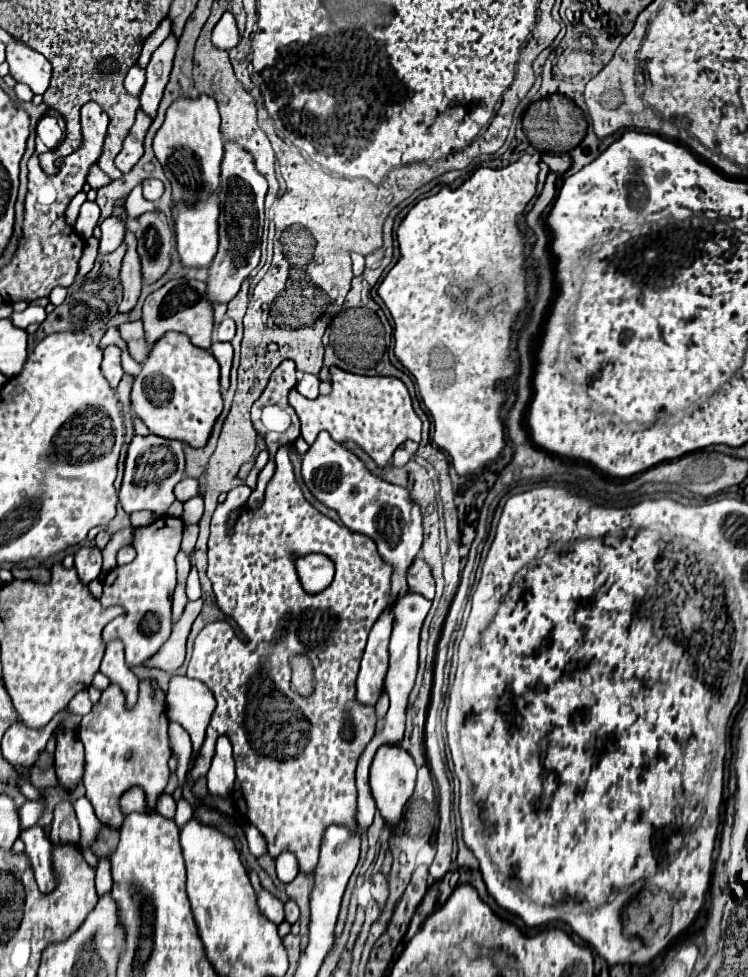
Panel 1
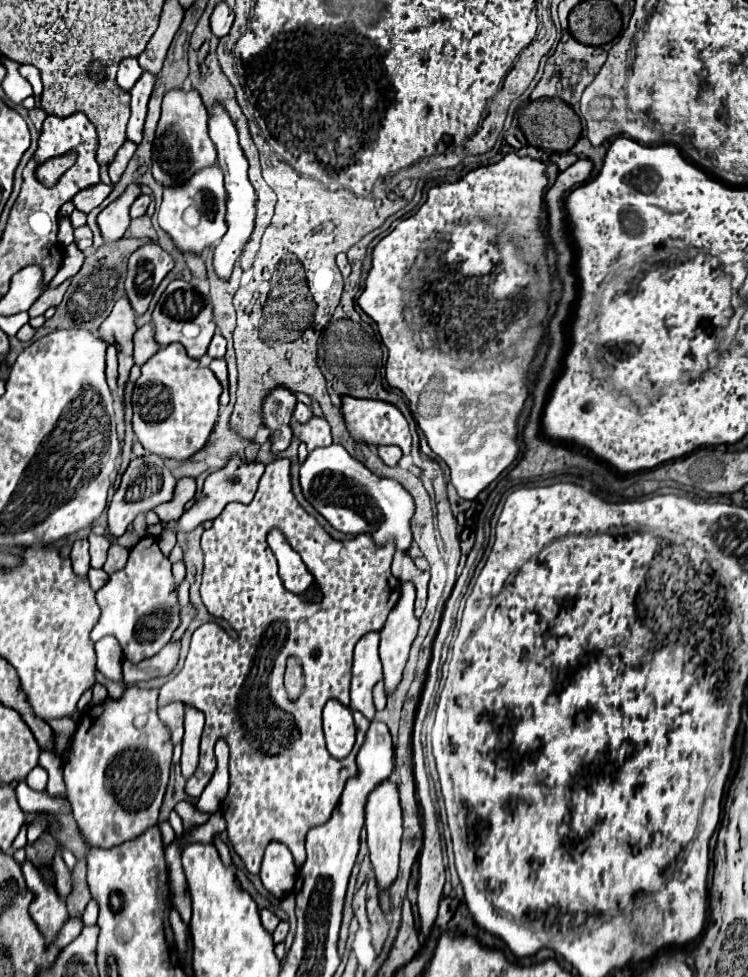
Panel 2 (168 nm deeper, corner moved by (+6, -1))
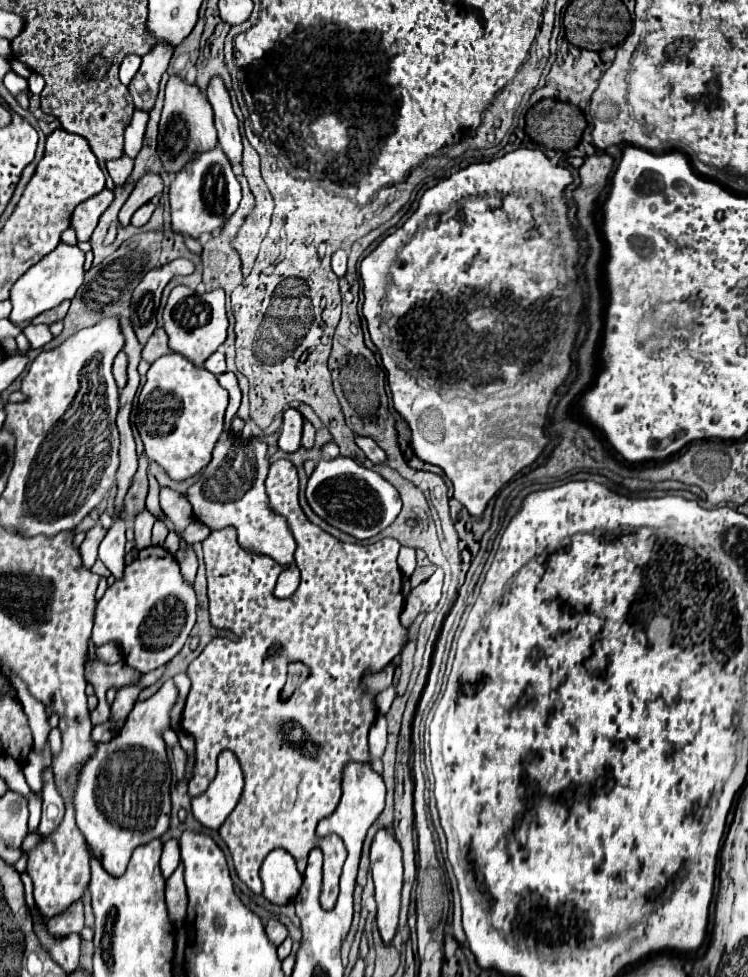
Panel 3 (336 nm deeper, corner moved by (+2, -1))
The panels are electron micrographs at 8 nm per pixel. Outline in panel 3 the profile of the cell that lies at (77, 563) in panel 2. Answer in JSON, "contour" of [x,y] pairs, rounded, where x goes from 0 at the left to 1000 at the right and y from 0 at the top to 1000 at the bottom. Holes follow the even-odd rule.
{"contour":[[[127,536],[122,542],[116,542],[116,549],[108,557],[108,571],[111,571],[111,577],[114,581],[122,581],[130,573],[130,561],[135,557],[135,553],[140,551],[143,542],[135,538],[135,536]]]}

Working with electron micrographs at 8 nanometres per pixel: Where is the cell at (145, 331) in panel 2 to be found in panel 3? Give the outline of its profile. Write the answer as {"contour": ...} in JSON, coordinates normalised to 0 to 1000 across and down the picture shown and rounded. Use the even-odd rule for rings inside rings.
{"contour":[[[210,336],[210,340],[199,346],[199,350],[191,356],[191,368],[205,373],[210,366],[215,366],[221,362],[229,362],[229,358],[223,354],[223,342],[218,336]]]}

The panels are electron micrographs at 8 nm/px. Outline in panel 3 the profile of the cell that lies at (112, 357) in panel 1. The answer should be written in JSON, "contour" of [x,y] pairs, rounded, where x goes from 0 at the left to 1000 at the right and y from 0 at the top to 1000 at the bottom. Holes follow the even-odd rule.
{"contour":[[[167,360],[156,362],[156,368],[151,373],[151,385],[156,389],[159,399],[164,399],[164,395],[170,393],[170,364],[167,364]]]}

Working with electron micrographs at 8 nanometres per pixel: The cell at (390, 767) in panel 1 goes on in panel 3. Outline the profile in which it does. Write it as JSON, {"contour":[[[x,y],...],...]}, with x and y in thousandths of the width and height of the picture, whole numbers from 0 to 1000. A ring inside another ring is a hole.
{"contour":[[[507,850],[499,866],[496,866],[496,895],[501,903],[501,921],[504,921],[504,950],[512,960],[512,966],[520,968],[531,956],[533,948],[533,927],[536,927],[536,901],[539,901],[539,886],[536,886],[536,868],[525,856],[525,850]]]}

